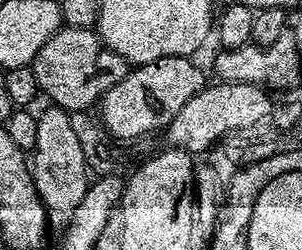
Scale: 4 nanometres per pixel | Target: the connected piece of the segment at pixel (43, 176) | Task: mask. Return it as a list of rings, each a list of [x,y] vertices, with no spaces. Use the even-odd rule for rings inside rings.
[[[48,105],[47,108],[37,114],[36,122],[38,123],[37,138],[35,147],[32,151],[30,165],[32,178],[35,181],[35,189],[38,191],[39,197],[42,199],[44,206],[49,212],[55,213],[71,213],[74,207],[82,201],[82,196],[85,195],[90,184],[90,166],[84,157],[84,152],[80,146],[80,141],[70,124],[70,113],[67,110],[57,106]]]

